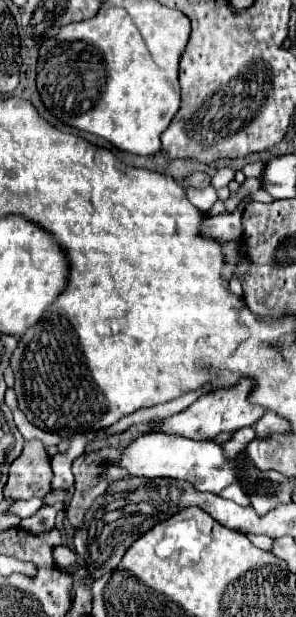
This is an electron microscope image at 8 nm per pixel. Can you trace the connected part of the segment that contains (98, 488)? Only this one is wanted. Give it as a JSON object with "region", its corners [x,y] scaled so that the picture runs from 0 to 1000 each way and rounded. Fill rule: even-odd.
{"region":[[[334,733],[267,739],[247,749],[247,768],[253,768],[253,797],[226,820],[226,843],[253,856],[280,849],[287,833],[314,820],[321,807],[355,801],[375,781],[443,775],[443,768],[422,759],[402,759],[395,752],[334,749]]]}

